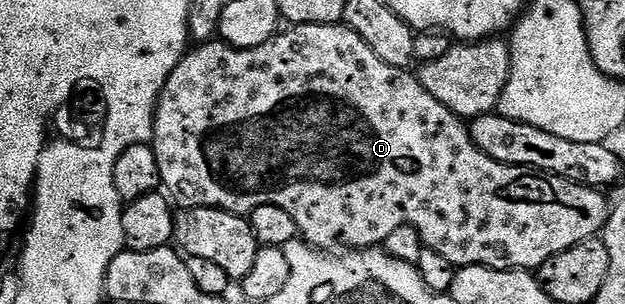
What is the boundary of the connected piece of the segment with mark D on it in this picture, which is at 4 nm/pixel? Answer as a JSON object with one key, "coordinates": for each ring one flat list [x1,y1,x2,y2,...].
{"coordinates":[[295,24,287,29,291,30,285,31,286,29,284,29,282,32,276,33,275,37,265,40,265,44,261,44,257,48,249,48,248,50,239,50,236,46,231,46,228,42,222,40,212,40,196,45,194,48,188,49,187,53,183,55,183,58,177,64,177,68,173,68,169,80,165,80,165,88,161,92,159,104,155,108,155,137,153,145,155,147,155,155,157,156,157,164,161,168,162,189,166,191,170,201,176,207,208,206,209,208,228,210,234,214,247,216,250,215,251,211,261,208,265,204,273,204,277,208,285,208,285,212,289,212,289,216,293,216,293,224,297,224,303,241,314,246,316,250,326,250,328,252,350,252,353,250,379,248,382,247,385,239,396,228,412,226,413,228,417,228,417,232,421,236,426,249,433,252,441,252,441,256,445,256,445,260,449,260,456,268,461,266,488,266,494,270,526,270,528,272,538,271,539,266,545,264,545,260,557,256,557,252,565,252,569,248,581,244,586,238,596,237,602,231,603,225,607,223,609,198,602,189,594,186,582,186,576,182,570,182,567,178,562,178,559,174,532,170,530,166,501,164,497,160,485,156,485,152,481,152,473,144,468,123,464,119,460,118,459,115,452,112,449,108,445,108,445,104,441,104,441,100,437,100,437,96,429,96,429,92,419,83,418,77,410,69,402,70,401,68,393,68,393,64,385,64,385,60,381,60,381,56,377,56,373,52,373,48,369,48,369,44,365,44,365,40,361,40,361,36,357,36,357,32,353,32,348,26,342,24,309,24,308,26]]}

